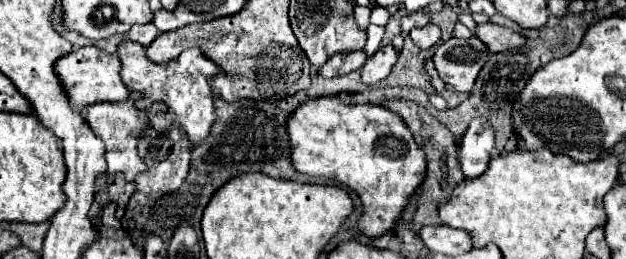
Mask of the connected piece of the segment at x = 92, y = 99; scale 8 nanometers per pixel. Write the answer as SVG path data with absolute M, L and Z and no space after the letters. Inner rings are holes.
M94 45L80 47L80 49L72 51L70 55L62 57L60 61L56 61L56 73L62 79L66 93L70 97L70 103L76 111L84 111L92 103L106 103L106 101L108 103L122 103L122 101L126 101L130 91L120 77L120 67L122 67L122 63L116 53L110 55Z

